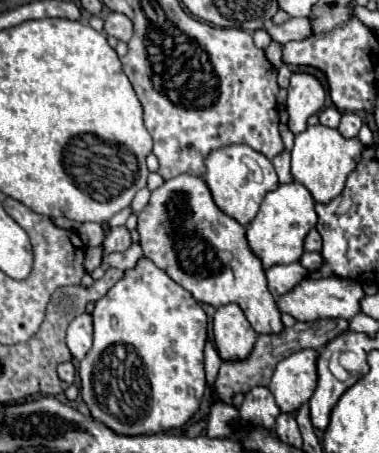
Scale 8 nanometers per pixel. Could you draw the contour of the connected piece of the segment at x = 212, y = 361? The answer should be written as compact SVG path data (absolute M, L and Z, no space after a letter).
M207 339L207 343L205 343L205 373L207 373L207 381L209 381L211 387L213 387L213 381L215 381L215 377L217 377L219 365L221 365L221 357L219 357L219 353L215 351L213 343Z

